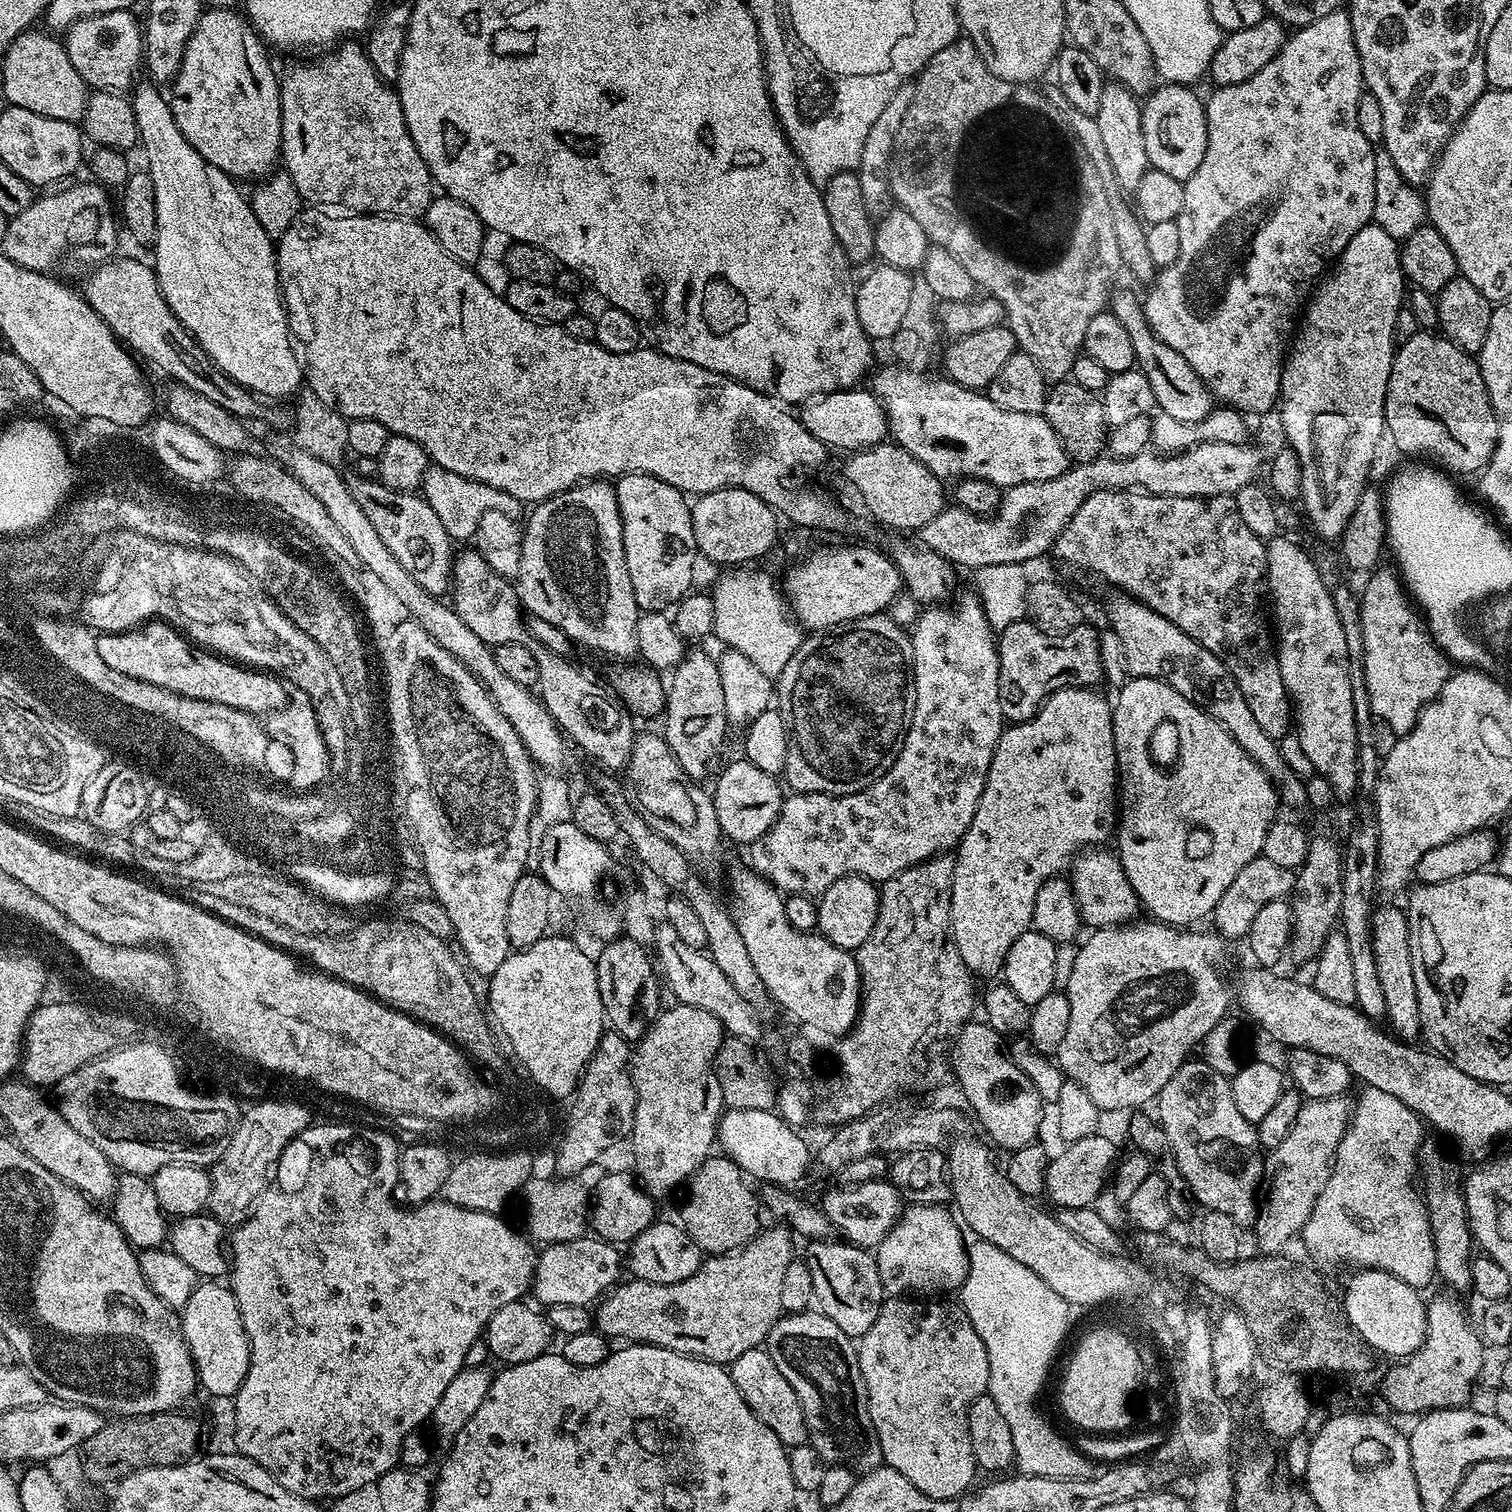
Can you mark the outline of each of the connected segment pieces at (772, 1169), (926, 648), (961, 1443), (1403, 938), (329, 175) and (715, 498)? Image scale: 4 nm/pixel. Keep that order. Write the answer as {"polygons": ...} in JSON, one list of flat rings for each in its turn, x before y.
{"polygons":[[[728,1108,720,1117,718,1123,718,1144,723,1155,729,1160,733,1160,745,1177,753,1181,767,1182,776,1185,777,1188,785,1190,795,1189,795,1184,800,1184,804,1180,804,1175,810,1168,810,1152,804,1145,804,1140,800,1137,801,1133,793,1129,792,1125,787,1124,783,1116,772,1110,742,1110,741,1108]],[[976,594,964,596,956,604,956,609,951,612,948,606,928,606,919,613,914,627,911,629,912,638,912,670,910,673,910,715,906,721,906,731,902,737,898,758,866,790,855,792,849,796,827,796,821,792,798,792,783,797,780,805,780,813,774,822,774,826,767,836,761,840,755,840,747,845,746,852,752,861,750,867,759,876,764,877,776,887,781,894,800,895,804,897,818,898,838,878,843,876,862,876,873,882,883,882,894,878,902,870,906,870,915,864,925,864,933,856,938,856,954,847,957,847,964,837,966,830,973,821,974,811,978,810,978,798,982,798,982,790,986,783,986,774,990,770,990,762,994,758,994,750,998,746,998,738,1004,733,1006,721,1002,714,1002,706,998,698,998,654,996,653,997,641,994,632,988,627,986,614]],[[896,1294,885,1299,883,1306,878,1310,878,1318,874,1318,874,1326,866,1330,866,1334,859,1337,858,1355,860,1358,860,1373,866,1386,868,1395,868,1409,872,1425,876,1431,876,1441,880,1444,880,1455,883,1463,889,1468,898,1470,913,1484,922,1490,932,1500,955,1500,967,1493,973,1487,972,1479,978,1475,974,1450,970,1446,970,1426,968,1425,968,1411,970,1402,974,1398,985,1395,988,1391,988,1379,990,1378,990,1362,986,1358,986,1346,982,1338,978,1338,978,1330,974,1330,974,1322,965,1314,959,1303,952,1304,948,1298,905,1298]],[[1380,908,1371,913,1372,923,1372,949,1374,950,1374,962,1378,962,1378,983,1382,986,1382,995,1386,997,1386,1010,1384,1016,1388,1020,1387,1027,1401,1041,1415,1041,1415,1036,1421,1035,1420,1011,1418,1010,1418,986,1414,982,1414,962,1410,954,1410,930,1408,929,1408,918,1403,911,1396,908]],[[356,42,341,43,335,50,321,56,324,57,321,60,314,61,313,64,294,65,285,76,283,73,280,80,280,105,282,106,282,142,280,143,280,154,288,177,294,182,294,186,300,192,301,197,307,203,309,200,312,203,309,205,312,206,332,206,328,204,337,204,340,207,337,209,347,210,352,214,399,216,405,220,415,220,423,217,425,210,428,209,430,202,434,198,434,181,430,170,426,166,426,162,422,158,422,154,418,154,418,146,414,146,414,142,410,138,397,89,378,75,370,62,367,51,361,45,359,48]],[[719,488,697,495,691,501,692,525,696,550,712,564,744,566,747,560,764,556,776,544,778,513,762,498,750,494,745,488]]]}

